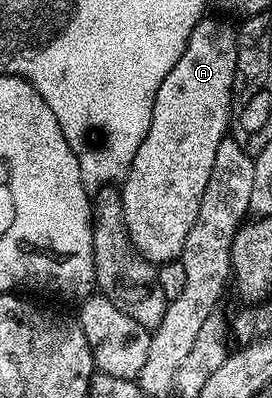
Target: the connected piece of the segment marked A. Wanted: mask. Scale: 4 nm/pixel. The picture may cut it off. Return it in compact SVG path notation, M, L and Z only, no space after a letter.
M205 16L194 32L190 32L190 40L178 64L170 68L166 80L162 80L158 88L158 96L154 96L154 112L146 140L142 140L138 152L134 152L134 160L119 187L130 240L137 252L150 263L177 261L186 244L186 236L190 236L190 228L194 228L194 220L198 220L198 208L202 204L206 184L210 184L210 172L214 172L218 144L226 140L230 130L232 81L237 60L236 30L216 18Z

